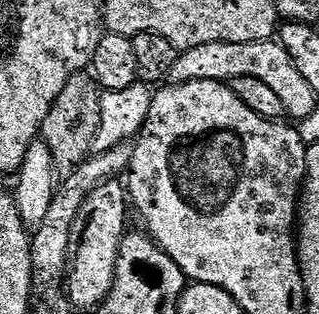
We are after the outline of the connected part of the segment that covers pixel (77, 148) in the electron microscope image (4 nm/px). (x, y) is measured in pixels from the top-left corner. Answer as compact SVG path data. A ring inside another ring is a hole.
M78 73L67 81L67 85L63 85L63 93L55 97L55 105L51 105L51 113L47 113L43 121L39 139L47 145L47 149L51 149L53 162L62 168L72 168L88 159L93 151L93 142L99 133L102 94L92 74Z

